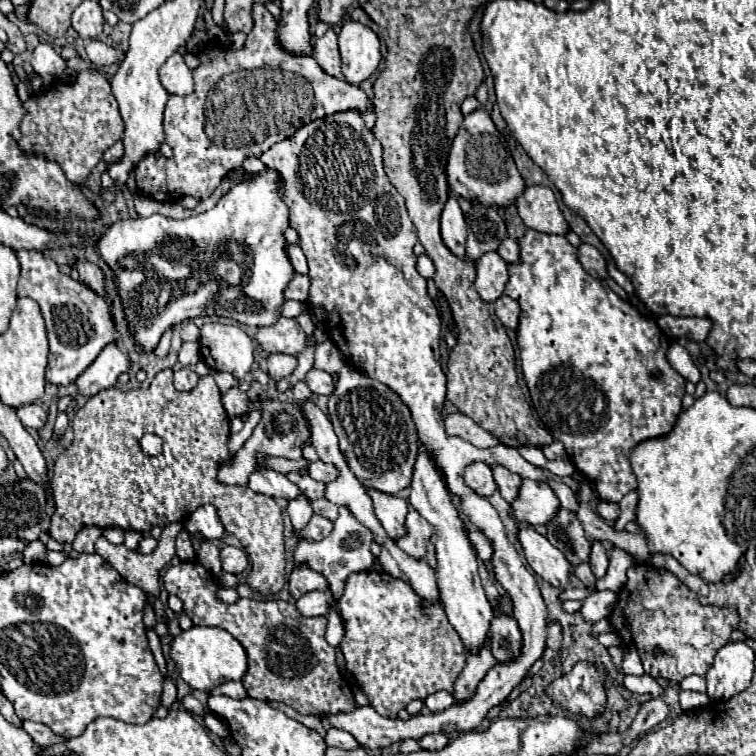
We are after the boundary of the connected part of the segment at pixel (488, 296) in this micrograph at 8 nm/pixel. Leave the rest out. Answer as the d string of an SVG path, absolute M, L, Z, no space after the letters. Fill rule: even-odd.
M495 251L483 253L475 261L475 271L477 271L475 287L483 301L493 303L497 297L503 295L509 273L507 273L507 263L499 257L499 253L495 253Z

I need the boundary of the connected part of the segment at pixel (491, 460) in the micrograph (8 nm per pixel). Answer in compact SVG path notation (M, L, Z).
M341 111L323 117L321 127L303 125L285 141L275 143L259 157L265 165L273 165L285 177L285 203L289 205L289 225L299 233L301 249L309 261L309 307L323 305L327 309L327 335L347 357L347 363L365 371L369 377L393 389L409 407L417 425L419 439L437 453L437 465L445 473L445 483L453 495L461 497L461 511L477 525L493 543L495 579L513 599L513 615L523 633L521 655L497 663L489 669L473 699L431 715L415 715L409 721L379 715L373 707L357 707L349 713L321 715L335 729L349 731L365 749L389 747L403 739L421 739L427 733L473 731L485 719L487 711L499 705L527 675L531 665L543 655L547 639L547 609L541 599L533 573L523 565L513 543L507 539L505 527L493 511L491 503L473 493L463 483L463 469L473 461L487 465L503 465L521 477L549 481L543 471L525 461L515 447L495 445L479 449L459 437L447 437L441 409L445 403L445 375L441 369L439 333L441 319L427 295L425 279L415 269L413 247L417 243L415 227L407 215L405 199L391 187L383 171L383 147L365 127L359 111Z

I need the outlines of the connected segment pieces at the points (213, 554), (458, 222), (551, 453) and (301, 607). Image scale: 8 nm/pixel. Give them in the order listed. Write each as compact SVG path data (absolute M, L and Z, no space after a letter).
M203 541L201 543L201 549L197 553L197 561L207 569L211 571L213 575L217 575L221 571L221 561L219 561L219 549L209 543L209 541Z
M451 195L443 209L443 215L441 215L441 239L453 255L457 255L459 259L467 259L465 237L467 237L465 217L463 217L463 211L461 211L457 199Z
M553 441L551 445L543 447L543 453L547 459L565 459L567 453L565 453L565 447L561 445L561 441Z
M311 591L305 593L303 597L297 599L295 607L301 615L305 617L317 617L317 615L327 615L325 611L329 609L329 593L321 593L321 591Z

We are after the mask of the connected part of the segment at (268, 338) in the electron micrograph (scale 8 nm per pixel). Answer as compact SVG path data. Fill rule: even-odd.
M279 317L273 325L257 327L255 341L265 353L299 355L305 347L305 333L295 319Z

